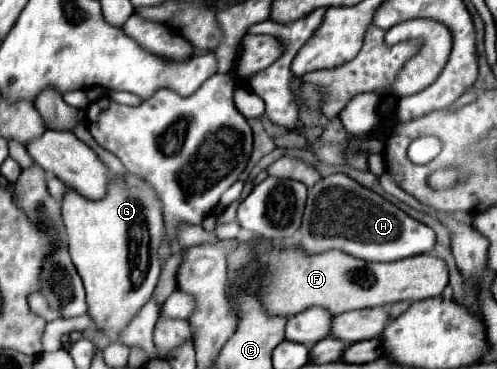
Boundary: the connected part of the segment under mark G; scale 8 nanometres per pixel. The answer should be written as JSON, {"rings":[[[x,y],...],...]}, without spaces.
{"rings":[[[113,177],[109,181],[107,195],[101,201],[89,201],[67,187],[65,197],[61,201],[61,217],[67,231],[71,261],[79,277],[83,279],[83,285],[87,291],[89,315],[97,323],[99,331],[115,337],[137,315],[137,311],[151,299],[157,277],[161,273],[161,261],[157,253],[163,239],[161,203],[145,181],[141,179],[119,181]]]}

